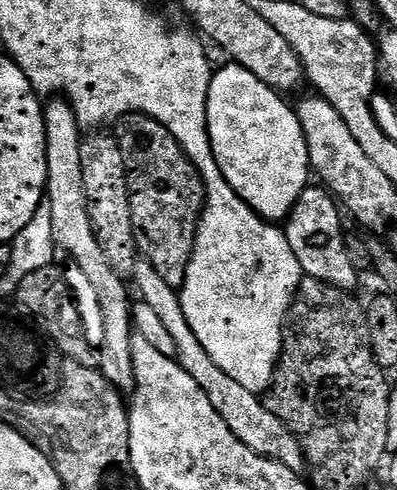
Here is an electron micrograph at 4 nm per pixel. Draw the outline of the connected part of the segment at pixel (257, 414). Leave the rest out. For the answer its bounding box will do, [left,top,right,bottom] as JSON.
[132,258,307,474]

